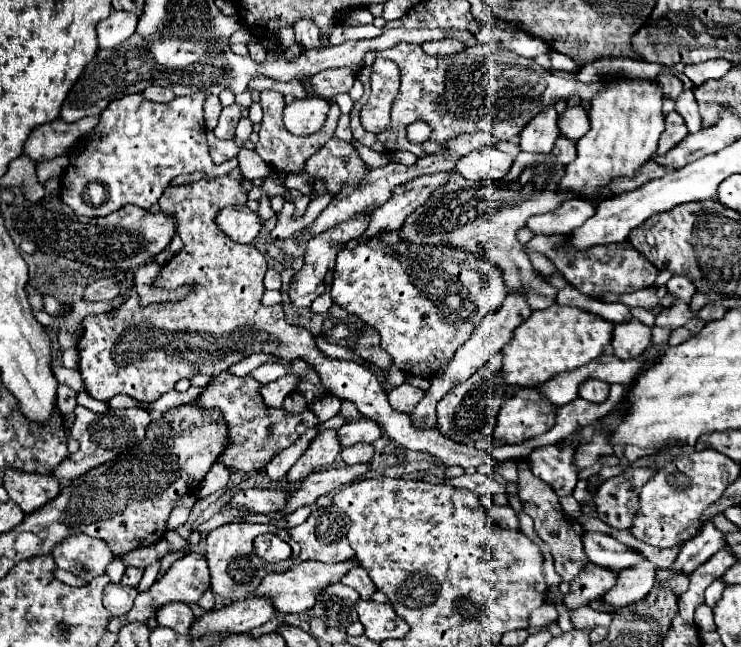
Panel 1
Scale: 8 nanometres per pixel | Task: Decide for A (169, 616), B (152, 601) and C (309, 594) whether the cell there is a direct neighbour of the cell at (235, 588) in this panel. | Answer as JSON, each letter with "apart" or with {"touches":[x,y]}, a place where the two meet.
{"A":"apart","B":{"touches":[209,571]},"C":{"touches":[261,582]}}

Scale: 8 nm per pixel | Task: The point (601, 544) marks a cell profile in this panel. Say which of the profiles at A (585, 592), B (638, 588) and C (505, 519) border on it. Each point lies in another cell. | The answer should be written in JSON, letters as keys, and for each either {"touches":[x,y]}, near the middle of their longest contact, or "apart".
{"A":{"touches":[603,566]},"B":{"touches":[631,566]},"C":"apart"}

